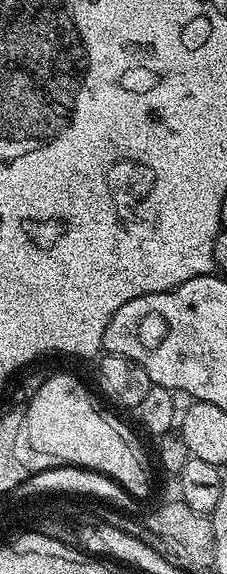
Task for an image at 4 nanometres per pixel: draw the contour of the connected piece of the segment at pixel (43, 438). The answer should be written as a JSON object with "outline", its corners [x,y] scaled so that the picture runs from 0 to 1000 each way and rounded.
{"outline":[[[242,650],[207,657],[154,678],[137,700],[110,706],[123,726],[128,775],[141,791],[176,789],[203,796],[278,800],[286,812],[348,812],[401,817],[410,822],[454,824],[515,840],[551,857],[595,869],[648,866],[665,859],[665,831],[648,826],[648,796],[608,789],[577,777],[577,768],[419,707],[401,685],[313,650]]]}

